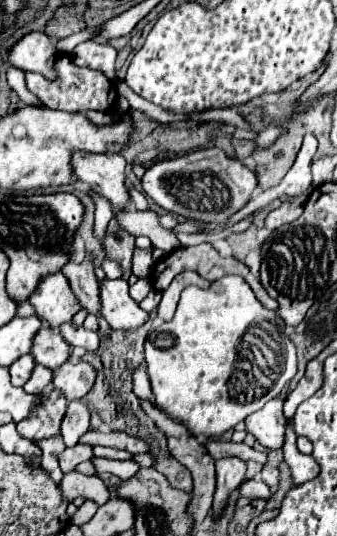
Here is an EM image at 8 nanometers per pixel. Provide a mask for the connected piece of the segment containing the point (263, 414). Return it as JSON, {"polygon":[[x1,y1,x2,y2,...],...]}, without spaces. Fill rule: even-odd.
{"polygon":[[282,399,268,401,260,411,246,417,246,431,268,449,280,449,284,445,286,417,282,413]]}

